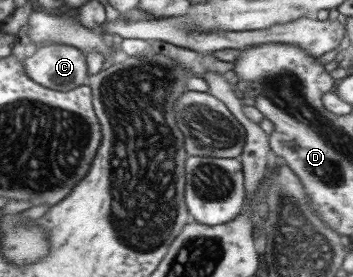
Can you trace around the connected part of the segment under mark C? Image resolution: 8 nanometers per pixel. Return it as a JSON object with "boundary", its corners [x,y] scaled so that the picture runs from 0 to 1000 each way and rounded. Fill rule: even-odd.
{"boundary":[[[150,155],[139,166],[105,170],[105,184],[93,202],[82,202],[65,224],[79,271],[102,289],[110,303],[147,318],[173,332],[195,332],[210,318],[249,303],[252,245],[246,231],[246,195],[227,173]]]}

